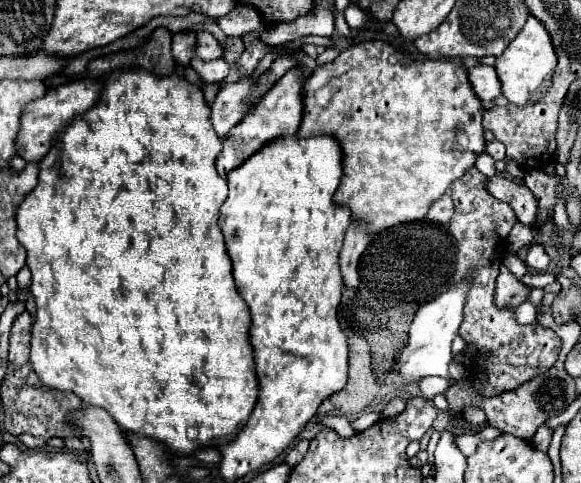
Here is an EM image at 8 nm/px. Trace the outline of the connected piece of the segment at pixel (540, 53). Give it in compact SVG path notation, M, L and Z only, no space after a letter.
M528 16L524 28L518 32L518 36L508 44L508 48L496 58L496 74L500 80L502 94L508 98L508 102L516 106L532 104L540 96L546 94L546 88L552 84L552 74L556 68L556 52L550 44L550 34L546 28L542 28L540 20L534 20L534 16Z

